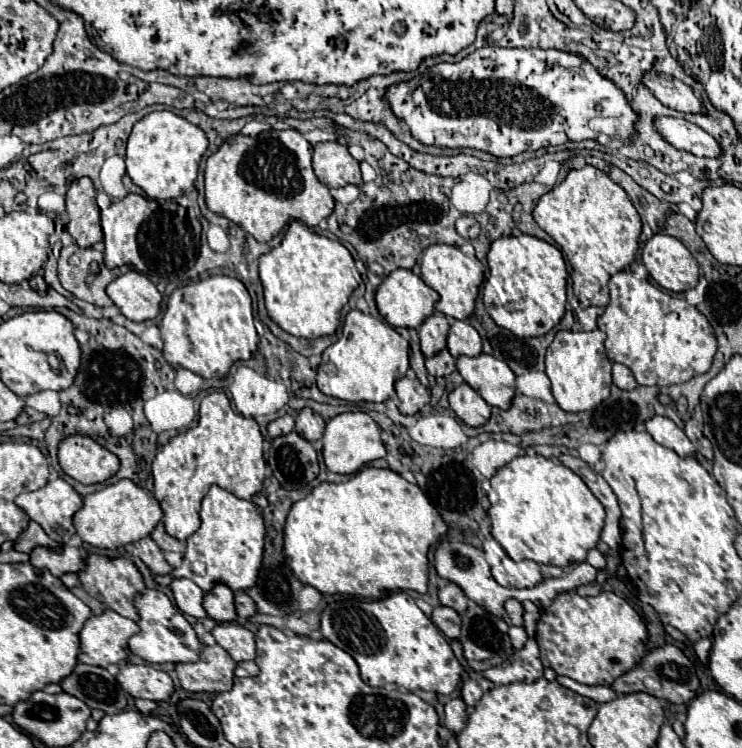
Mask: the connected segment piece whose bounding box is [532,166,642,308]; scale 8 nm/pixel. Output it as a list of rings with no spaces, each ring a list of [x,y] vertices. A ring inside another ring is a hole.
[[[584,166],[570,170],[562,184],[546,192],[534,212],[538,226],[548,232],[572,266],[574,296],[582,306],[608,304],[608,280],[630,266],[638,250],[638,236],[642,230],[640,216],[632,206],[628,194],[608,178],[606,172]]]

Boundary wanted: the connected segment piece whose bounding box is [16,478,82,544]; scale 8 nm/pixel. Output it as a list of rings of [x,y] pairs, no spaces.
[[[58,478],[40,490],[20,494],[16,504],[30,520],[38,522],[52,540],[64,544],[76,532],[72,518],[82,508],[82,496],[66,480]]]

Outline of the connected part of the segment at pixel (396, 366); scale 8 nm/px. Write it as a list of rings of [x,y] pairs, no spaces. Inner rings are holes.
[[[350,310],[344,318],[342,338],[322,352],[316,384],[322,394],[346,402],[384,402],[392,398],[394,382],[410,368],[409,343],[388,322],[376,320],[360,310]]]

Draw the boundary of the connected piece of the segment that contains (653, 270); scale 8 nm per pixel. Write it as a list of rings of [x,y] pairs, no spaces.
[[[654,234],[642,250],[642,262],[648,274],[666,290],[686,292],[698,284],[700,268],[678,238]]]

